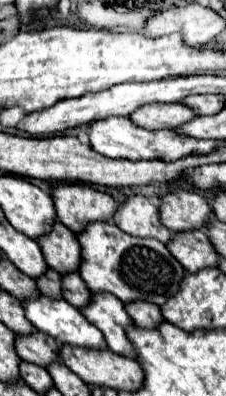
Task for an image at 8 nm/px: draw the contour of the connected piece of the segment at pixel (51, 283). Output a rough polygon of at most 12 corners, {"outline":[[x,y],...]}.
{"outline":[[49,268],[35,282],[41,294],[61,296],[61,276]]}

